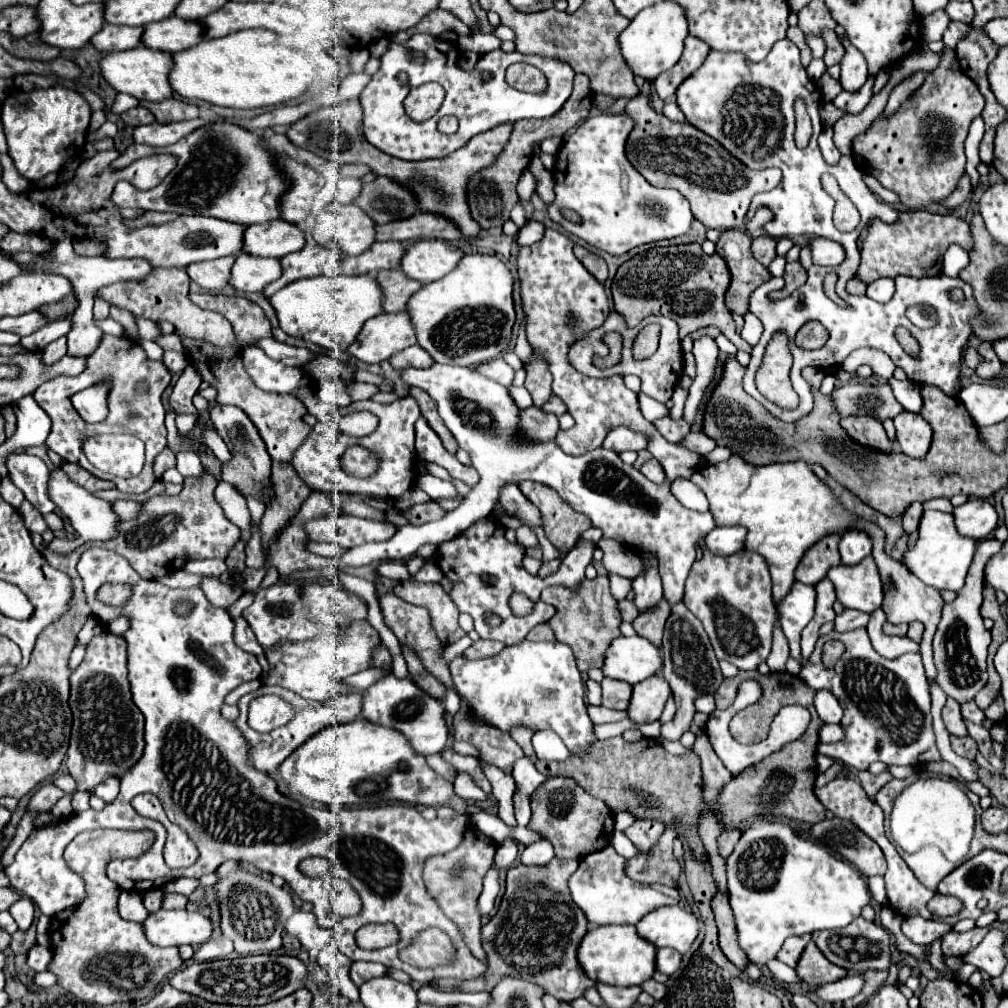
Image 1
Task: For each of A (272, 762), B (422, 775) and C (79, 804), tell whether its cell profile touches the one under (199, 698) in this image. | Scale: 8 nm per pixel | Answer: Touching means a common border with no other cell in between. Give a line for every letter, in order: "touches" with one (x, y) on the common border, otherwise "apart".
A: touches (247, 751)
B: touches (408, 802)
C: touches (82, 811)

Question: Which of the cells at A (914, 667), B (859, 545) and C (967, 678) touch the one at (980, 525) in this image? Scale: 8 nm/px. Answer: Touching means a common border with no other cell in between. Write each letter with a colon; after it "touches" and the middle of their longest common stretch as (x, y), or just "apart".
A: apart
B: apart
C: touches (984, 537)

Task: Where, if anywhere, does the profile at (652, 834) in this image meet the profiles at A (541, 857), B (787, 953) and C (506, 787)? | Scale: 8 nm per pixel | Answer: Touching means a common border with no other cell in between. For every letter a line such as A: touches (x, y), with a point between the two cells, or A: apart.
A: apart
B: apart
C: apart

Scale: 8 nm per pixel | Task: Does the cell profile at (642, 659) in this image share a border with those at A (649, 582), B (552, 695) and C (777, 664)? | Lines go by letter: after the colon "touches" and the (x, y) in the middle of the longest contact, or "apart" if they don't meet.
A: apart
B: apart
C: apart

